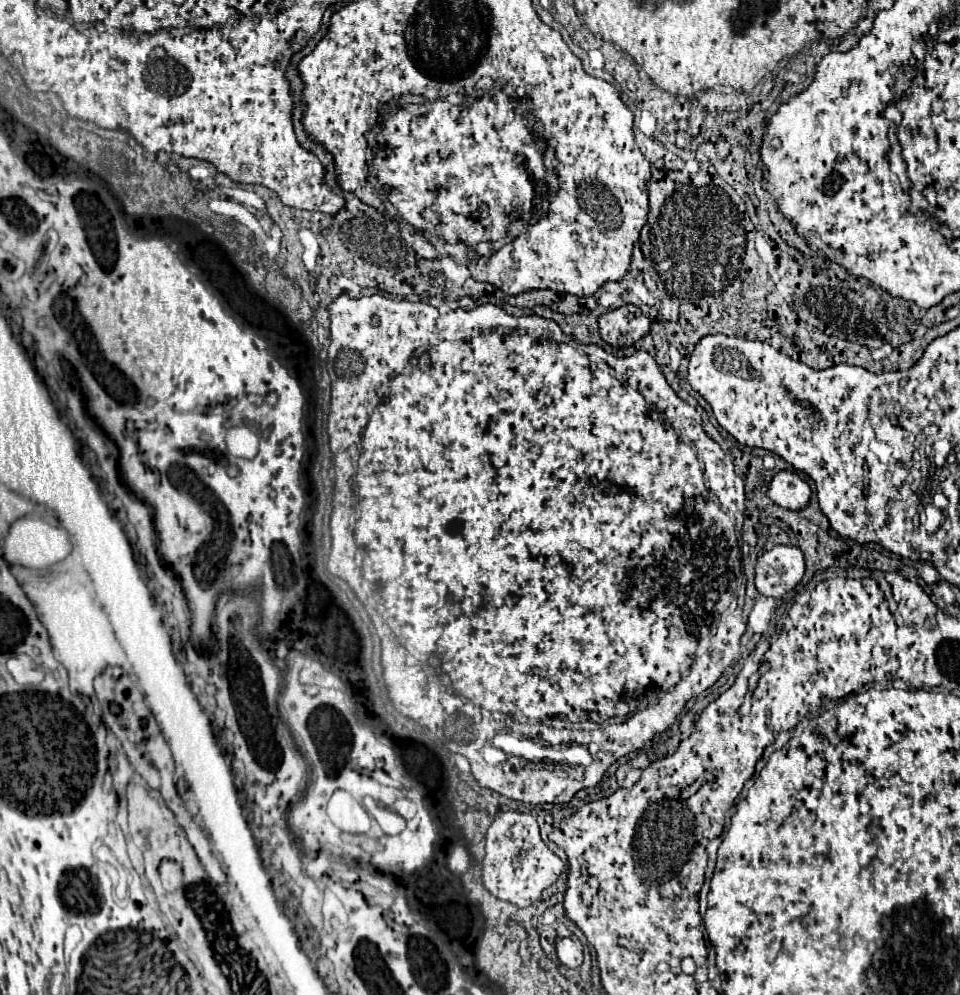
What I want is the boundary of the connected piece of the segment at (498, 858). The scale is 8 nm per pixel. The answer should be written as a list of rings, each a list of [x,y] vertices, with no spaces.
[[[508,810],[494,818],[486,832],[486,856],[482,864],[482,882],[490,894],[518,908],[528,908],[556,882],[562,870],[564,862],[542,842],[538,822],[530,814]]]

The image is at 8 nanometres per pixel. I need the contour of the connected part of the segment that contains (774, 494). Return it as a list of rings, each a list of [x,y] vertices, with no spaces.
[[[784,470],[772,478],[768,496],[782,508],[804,510],[806,506],[810,506],[812,490],[798,474]]]

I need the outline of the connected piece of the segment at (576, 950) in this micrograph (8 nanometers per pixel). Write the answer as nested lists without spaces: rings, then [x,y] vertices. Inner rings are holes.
[[[562,938],[556,944],[558,958],[568,968],[578,968],[582,964],[582,944],[574,938]]]

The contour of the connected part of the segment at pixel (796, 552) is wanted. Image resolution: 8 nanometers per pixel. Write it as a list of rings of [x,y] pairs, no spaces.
[[[774,546],[756,564],[756,588],[764,596],[782,598],[804,576],[804,552],[796,546]]]

